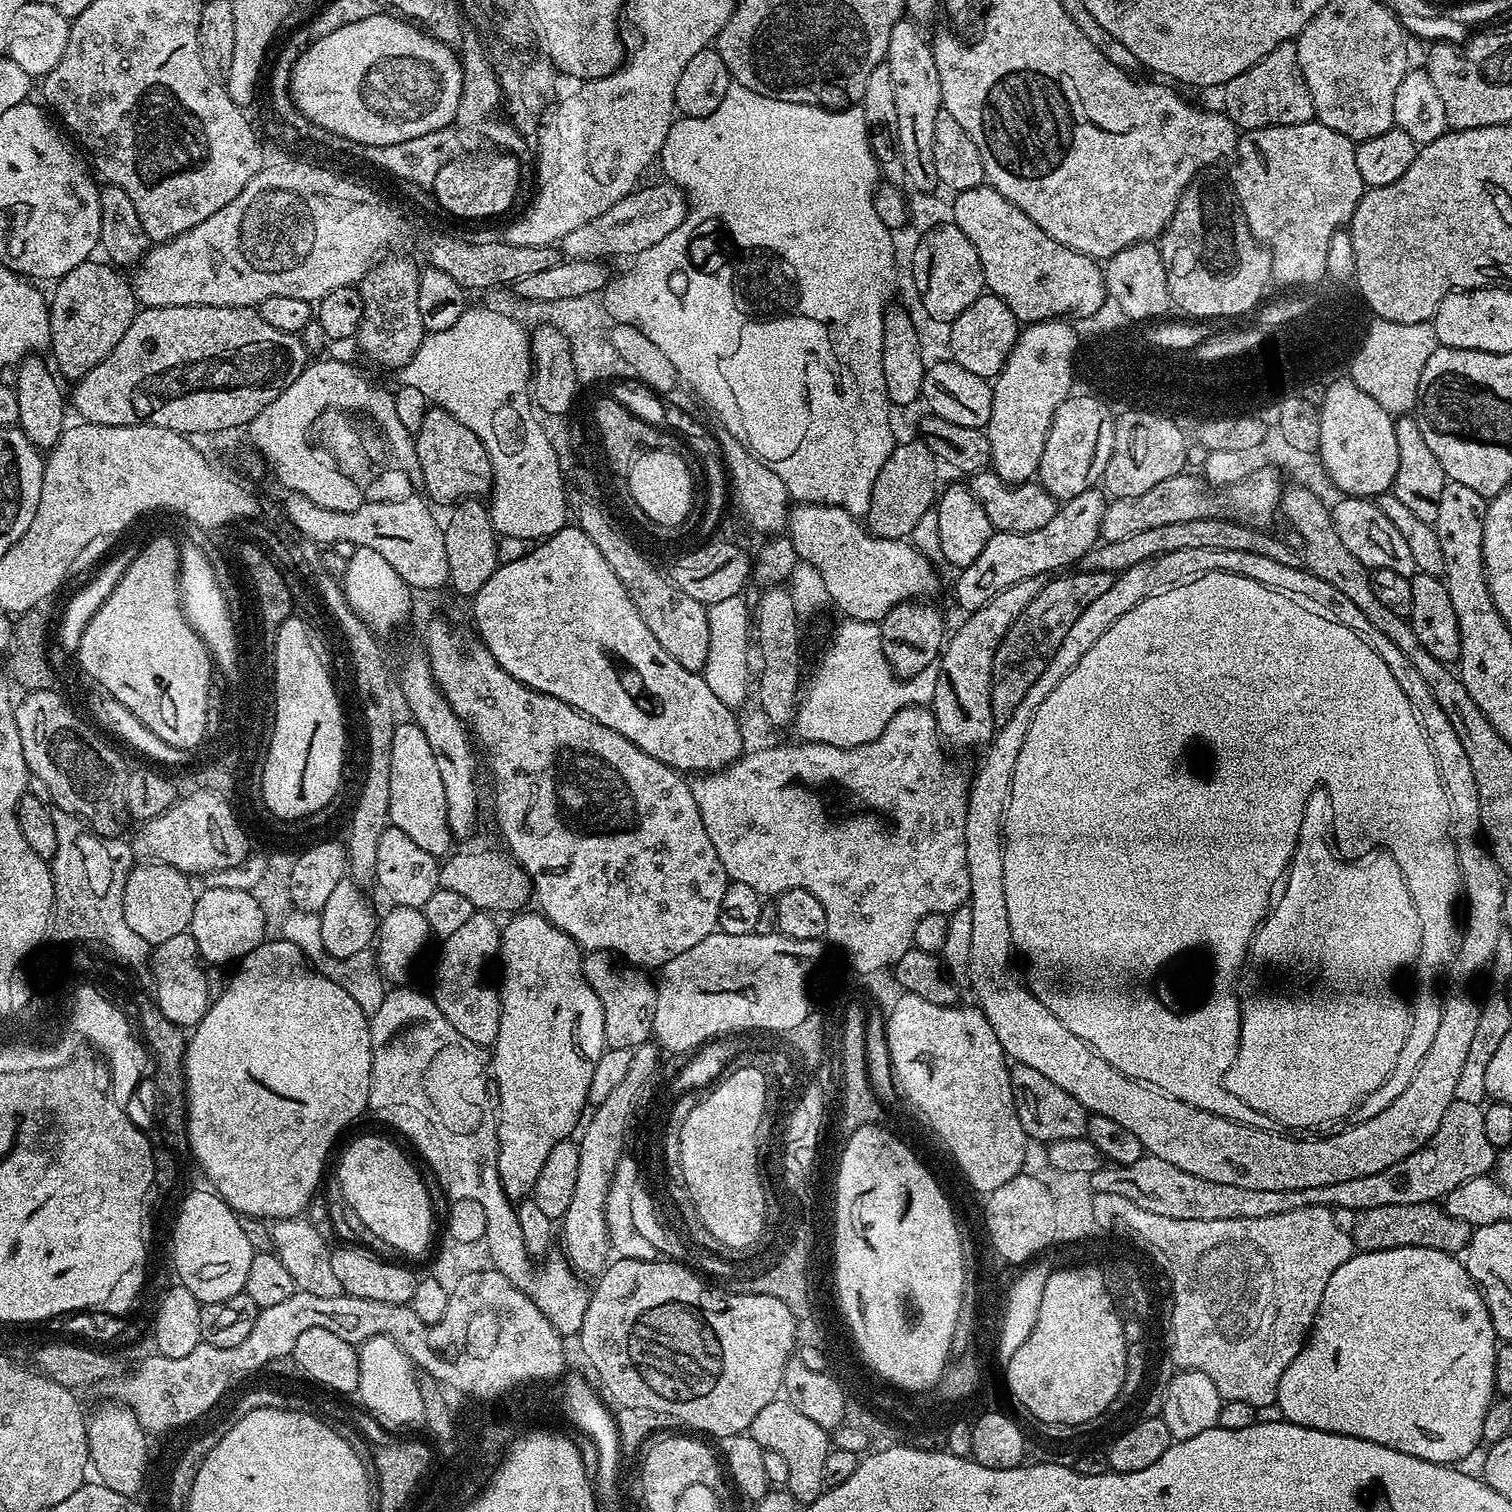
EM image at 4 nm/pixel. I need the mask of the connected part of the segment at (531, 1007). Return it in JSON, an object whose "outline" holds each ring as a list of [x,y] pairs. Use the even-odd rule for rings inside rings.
{"outline":[[[521,911],[521,916],[516,916],[508,925],[503,925],[499,933],[498,961],[500,960],[500,1000],[498,999],[498,1015],[496,1017],[494,1039],[490,1044],[490,1080],[494,1085],[494,1096],[498,1101],[498,1115],[496,1118],[496,1165],[498,1166],[498,1178],[502,1190],[508,1199],[519,1202],[531,1197],[534,1186],[538,1180],[538,1173],[542,1170],[546,1157],[550,1150],[558,1142],[569,1139],[573,1135],[576,1123],[580,1120],[580,1111],[588,1104],[588,1087],[590,1086],[590,1064],[584,1061],[582,1053],[576,1049],[576,1032],[580,1036],[588,1036],[591,1032],[599,1033],[604,1022],[604,1011],[600,1000],[592,992],[591,986],[586,982],[582,967],[582,956],[578,951],[575,940],[571,940],[565,932],[558,930],[539,911]]]}

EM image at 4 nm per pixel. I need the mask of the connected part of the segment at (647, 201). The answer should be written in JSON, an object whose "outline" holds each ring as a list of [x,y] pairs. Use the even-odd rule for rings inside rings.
{"outline":[[[663,183],[632,191],[598,218],[591,219],[584,226],[578,226],[577,230],[572,230],[561,240],[562,254],[571,261],[602,260],[620,254],[637,256],[657,245],[688,217],[688,199],[684,190],[679,185]]]}

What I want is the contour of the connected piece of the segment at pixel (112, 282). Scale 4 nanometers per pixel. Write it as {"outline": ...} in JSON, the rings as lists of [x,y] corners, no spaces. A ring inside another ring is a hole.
{"outline":[[[96,258],[84,260],[57,279],[52,296],[50,292],[48,343],[53,356],[51,359],[54,364],[56,359],[55,367],[61,373],[83,374],[90,371],[92,362],[101,364],[114,350],[114,346],[122,342],[122,334],[130,330],[130,322],[137,314],[138,301],[131,283],[127,279],[123,280],[111,263],[103,263],[99,264]]]}

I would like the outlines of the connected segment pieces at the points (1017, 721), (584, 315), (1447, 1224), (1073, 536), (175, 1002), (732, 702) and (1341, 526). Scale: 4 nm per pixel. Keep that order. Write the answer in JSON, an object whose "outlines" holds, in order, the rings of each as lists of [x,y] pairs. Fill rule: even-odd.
{"outlines":[[[[1174,550],[1170,554],[1158,554],[1154,558],[1146,558],[1146,562],[1130,566],[1130,570],[1115,573],[1110,587],[1095,602],[1090,602],[1079,618],[1074,618],[1074,626],[1070,626],[1066,638],[1062,638],[1062,646],[1054,650],[1046,670],[1038,674],[1038,682],[1026,690],[1026,698],[1022,698],[1018,710],[1010,714],[1010,722],[997,727],[976,777],[971,777],[964,826],[966,868],[970,878],[966,905],[973,920],[970,984],[976,987],[976,996],[980,999],[978,1007],[990,1022],[994,1034],[998,1034],[998,1042],[1009,1061],[1034,1066],[1038,1074],[1046,1074],[1046,1078],[1062,1086],[1066,1094],[1074,1094],[1074,1098],[1078,1098],[1089,1113],[1122,1122],[1122,1126],[1126,1126],[1126,1130],[1130,1130],[1130,1134],[1142,1142],[1147,1155],[1166,1158],[1166,1162],[1174,1162],[1178,1170],[1190,1170],[1190,1174],[1198,1174],[1198,1178],[1230,1182],[1234,1186],[1250,1186],[1250,1190],[1326,1186],[1328,1183],[1342,1182],[1343,1179],[1385,1171],[1432,1140],[1439,1130],[1446,1108],[1456,1099],[1458,1077],[1462,1075],[1466,1054],[1470,1054],[1470,1041],[1474,1039],[1474,1029],[1478,1027],[1479,1003],[1472,1004],[1470,997],[1456,991],[1447,997],[1438,1034],[1419,1067],[1420,1080],[1412,1080],[1406,1090],[1380,1114],[1353,1123],[1349,1132],[1332,1136],[1329,1140],[1287,1140],[1284,1134],[1248,1128],[1124,1076],[1071,1033],[1025,987],[1022,980],[1020,985],[1019,978],[1012,973],[1014,947],[1002,882],[1002,825],[1012,789],[1014,762],[1018,760],[1018,750],[1022,748],[1026,730],[1030,728],[1038,706],[1046,702],[1050,690],[1054,690],[1054,686],[1058,686],[1058,682],[1062,682],[1062,678],[1066,678],[1066,674],[1070,674],[1078,662],[1082,662],[1082,654],[1086,654],[1086,650],[1090,650],[1090,646],[1094,646],[1094,642],[1098,642],[1098,638],[1102,638],[1102,634],[1106,634],[1106,630],[1118,622],[1126,610],[1134,610],[1134,606],[1138,606],[1138,602],[1146,602],[1146,598],[1166,594],[1166,590],[1186,586],[1214,571],[1233,572],[1270,590],[1286,594],[1306,610],[1322,618],[1330,618],[1362,637],[1375,650],[1378,658],[1390,666],[1390,674],[1394,674],[1398,686],[1402,686],[1402,694],[1410,698],[1410,706],[1436,755],[1436,765],[1452,806],[1455,839],[1468,838],[1468,834],[1470,838],[1481,835],[1480,799],[1474,766],[1470,766],[1470,754],[1466,754],[1458,733],[1454,731],[1454,726],[1450,726],[1450,718],[1446,718],[1442,706],[1438,706],[1434,694],[1430,694],[1430,686],[1426,686],[1422,674],[1414,670],[1414,662],[1410,662],[1410,658],[1406,658],[1406,654],[1402,654],[1402,650],[1398,650],[1398,646],[1394,646],[1394,642],[1390,642],[1390,638],[1386,638],[1378,626],[1370,623],[1370,618],[1366,618],[1366,614],[1362,614],[1362,610],[1358,610],[1358,606],[1354,606],[1354,602],[1350,602],[1350,598],[1346,598],[1338,586],[1322,582],[1322,578],[1303,566],[1286,566],[1282,562],[1274,562],[1274,558],[1242,550]]],[[[584,295],[554,301],[529,303],[524,312],[525,316],[537,323],[547,323],[556,327],[571,339],[575,347],[588,350],[588,354],[573,353],[575,375],[581,385],[586,386],[611,372],[618,362],[617,354],[608,337],[610,314],[603,303],[595,295]]],[[[1439,1203],[1418,1205],[1374,1206],[1355,1213],[1350,1235],[1361,1252],[1381,1252],[1395,1248],[1429,1248],[1449,1254],[1460,1254],[1471,1242],[1473,1225],[1449,1216]]],[[[1088,488],[1082,494],[1063,501],[1057,507],[1054,518],[1046,522],[1039,530],[1030,530],[1026,534],[1017,532],[993,531],[992,536],[982,546],[982,554],[970,562],[970,566],[959,569],[956,580],[956,600],[964,607],[965,613],[978,610],[990,602],[1002,590],[1022,582],[1026,578],[1048,576],[1061,570],[1079,565],[1081,558],[1096,547],[1101,539],[1100,527],[1108,504],[1103,491]]],[[[191,931],[174,934],[167,942],[155,945],[150,960],[151,975],[156,975],[156,1004],[182,1030],[195,1029],[201,1018],[208,1013],[210,999],[207,990],[207,974],[198,946]]],[[[740,596],[722,598],[707,609],[709,622],[709,654],[702,671],[706,686],[714,690],[718,702],[730,709],[739,709],[739,704],[750,696],[747,666],[747,652],[750,647],[750,610],[743,604]]],[[[1340,498],[1336,508],[1331,509],[1332,521],[1338,530],[1338,538],[1342,538],[1342,543],[1346,545],[1346,550],[1358,558],[1365,568],[1375,570],[1385,568],[1394,570],[1394,574],[1402,574],[1409,578],[1416,575],[1414,558],[1410,555],[1410,546],[1406,546],[1406,538],[1398,534],[1394,522],[1382,514],[1379,503],[1368,498]]]]}

